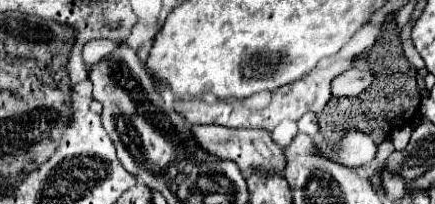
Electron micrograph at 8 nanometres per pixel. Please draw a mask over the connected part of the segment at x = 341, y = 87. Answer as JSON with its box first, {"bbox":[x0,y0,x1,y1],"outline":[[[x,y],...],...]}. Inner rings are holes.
{"bbox":[332,67,374,97],"outline":[[[368,67],[350,69],[344,75],[334,79],[332,93],[336,97],[354,97],[354,95],[360,95],[364,89],[370,87],[372,79],[374,79],[374,71],[368,69]]]}

